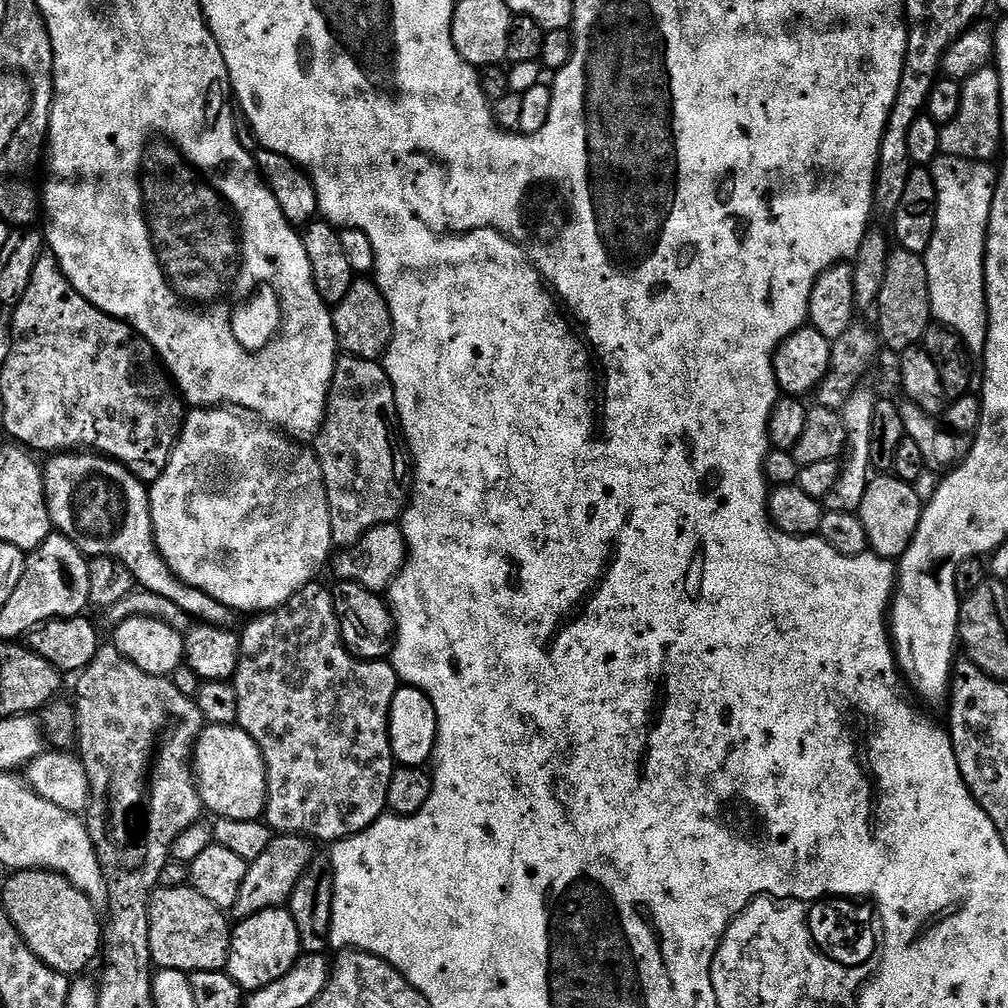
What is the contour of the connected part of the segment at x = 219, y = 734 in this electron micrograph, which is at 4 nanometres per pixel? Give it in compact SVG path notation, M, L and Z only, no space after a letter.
M208 724L197 736L194 745L194 783L200 794L200 803L213 812L213 817L225 820L260 820L268 801L268 768L260 747L243 732L231 724Z

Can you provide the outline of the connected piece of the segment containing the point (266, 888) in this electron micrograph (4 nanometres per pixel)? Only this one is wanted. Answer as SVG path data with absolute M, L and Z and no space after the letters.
M273 835L270 846L266 846L265 852L257 860L249 863L248 873L242 882L242 890L238 892L238 902L234 902L234 906L230 909L231 919L239 922L267 908L287 905L294 886L314 859L312 847L314 847L313 841L307 836Z

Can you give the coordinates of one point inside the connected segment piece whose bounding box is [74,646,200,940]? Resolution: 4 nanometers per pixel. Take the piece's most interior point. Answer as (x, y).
(127, 717)

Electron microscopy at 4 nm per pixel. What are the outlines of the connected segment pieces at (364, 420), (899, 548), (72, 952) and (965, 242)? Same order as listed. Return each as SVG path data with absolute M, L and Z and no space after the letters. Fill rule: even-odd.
M347 354L337 359L332 389L328 395L328 416L318 433L319 440L320 445L315 445L314 451L322 466L332 519L332 542L337 549L353 548L370 530L383 524L395 524L403 517L412 494L414 465L412 453L408 451L408 441L404 439L404 428L400 425L394 386L383 363Z
M896 474L873 475L858 509L862 526L866 526L869 549L883 560L899 561L912 544L925 507L925 501L920 501L919 494L906 481L899 480Z
M16 870L9 876L12 877L4 884L2 907L30 951L56 972L83 973L80 971L100 952L100 920L92 901L59 874Z
M957 156L936 157L930 171L936 183L936 229L924 253L924 265L930 282L932 315L943 327L952 329L973 357L983 357L988 337L988 295L984 277L984 259L988 245L990 210L998 172L991 163Z

